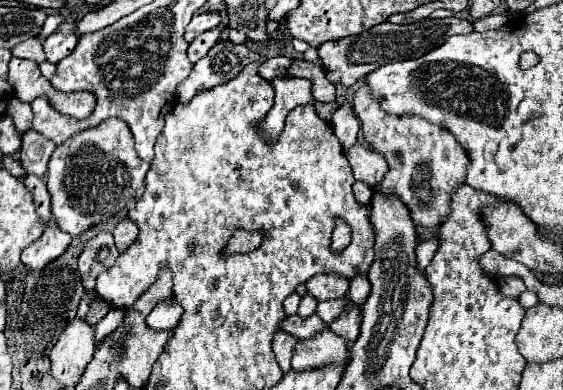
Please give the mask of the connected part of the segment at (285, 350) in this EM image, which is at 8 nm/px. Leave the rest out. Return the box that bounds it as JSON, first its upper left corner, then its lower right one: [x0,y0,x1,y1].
[272,330,298,372]

